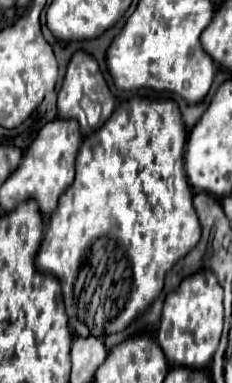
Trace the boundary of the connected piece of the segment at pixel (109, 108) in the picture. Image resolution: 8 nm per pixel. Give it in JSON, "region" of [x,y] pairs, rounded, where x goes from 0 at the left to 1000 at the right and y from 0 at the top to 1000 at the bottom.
{"region":[[[323,133],[289,170],[289,191],[254,238],[246,279],[254,279],[254,305],[272,311],[332,311],[349,326],[358,352],[392,352],[401,337],[375,326],[366,295],[341,279],[349,253],[375,248],[401,264],[427,264],[444,274],[444,305],[435,321],[470,311],[496,279],[496,253],[478,248],[461,211],[444,206],[418,159],[366,138],[366,133]]]}

